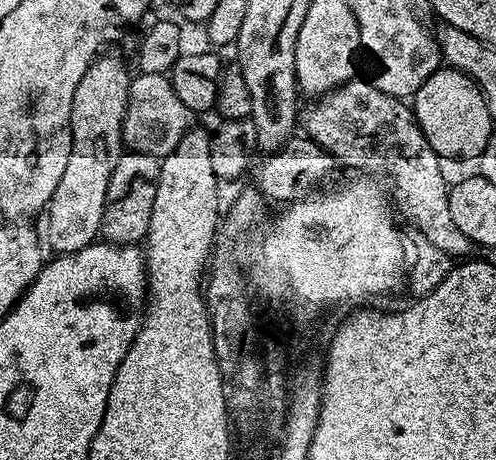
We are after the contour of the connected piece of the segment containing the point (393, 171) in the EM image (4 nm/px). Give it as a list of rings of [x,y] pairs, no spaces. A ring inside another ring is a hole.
[[[355,79],[345,81],[339,89],[333,89],[330,93],[321,94],[315,105],[310,105],[301,110],[300,129],[305,136],[311,137],[321,149],[326,150],[335,162],[351,165],[354,169],[363,169],[363,174],[379,173],[390,180],[394,188],[392,201],[399,214],[406,213],[406,217],[422,232],[422,241],[432,247],[440,247],[440,251],[448,251],[448,255],[455,259],[466,259],[471,256],[472,242],[456,223],[452,223],[452,211],[446,206],[446,194],[448,192],[448,180],[442,174],[440,158],[429,146],[424,131],[418,126],[414,118],[414,110],[403,98],[384,95],[374,86],[369,79]]]

